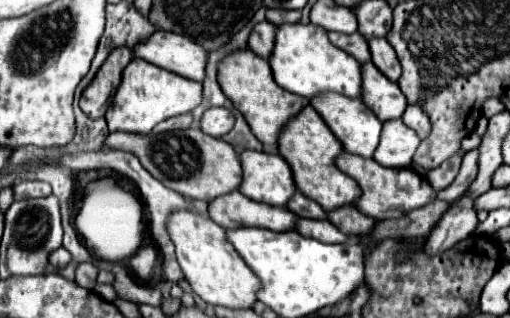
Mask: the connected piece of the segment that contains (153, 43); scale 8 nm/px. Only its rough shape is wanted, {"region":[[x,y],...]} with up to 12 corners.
{"region":[[158,30],[134,56],[204,82],[208,50],[182,34]]}

